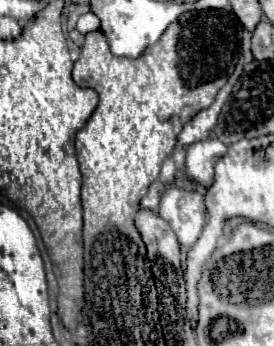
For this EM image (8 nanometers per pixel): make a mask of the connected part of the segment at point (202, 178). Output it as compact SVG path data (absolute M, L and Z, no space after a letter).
M206 138L192 144L186 152L186 172L188 176L202 184L204 188L214 182L214 164L220 156L226 154L226 146L216 138Z

